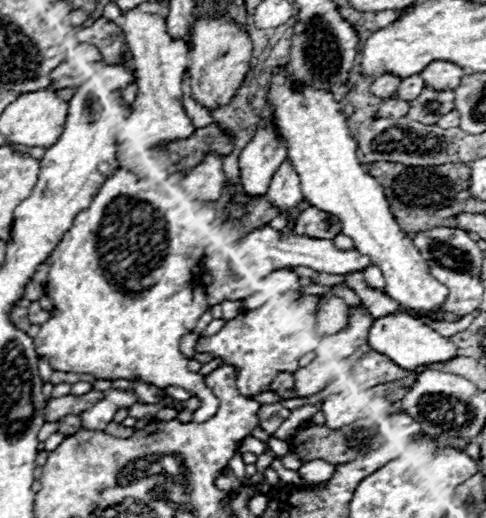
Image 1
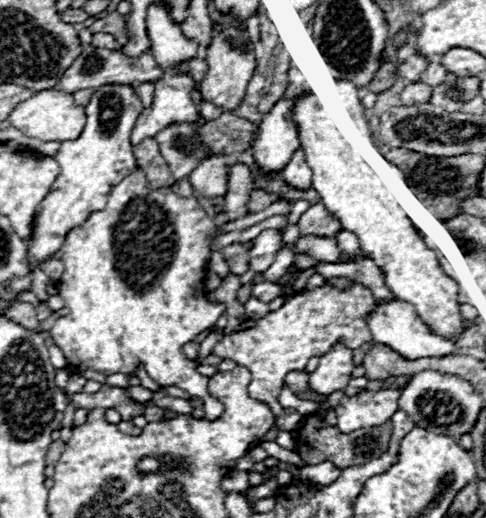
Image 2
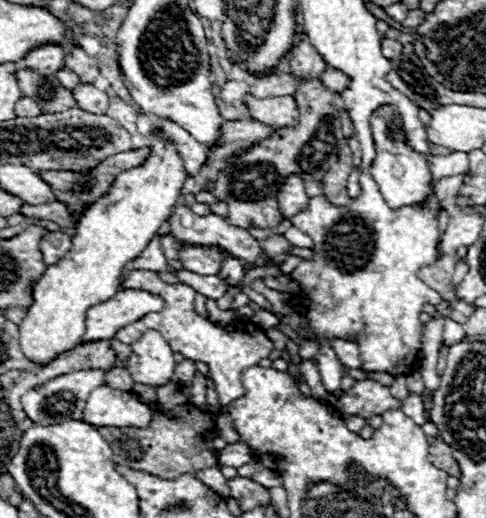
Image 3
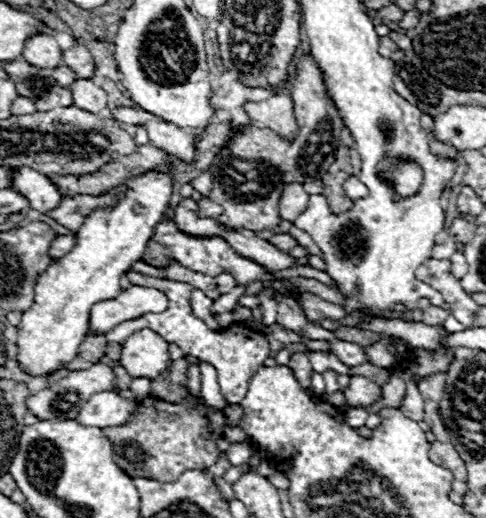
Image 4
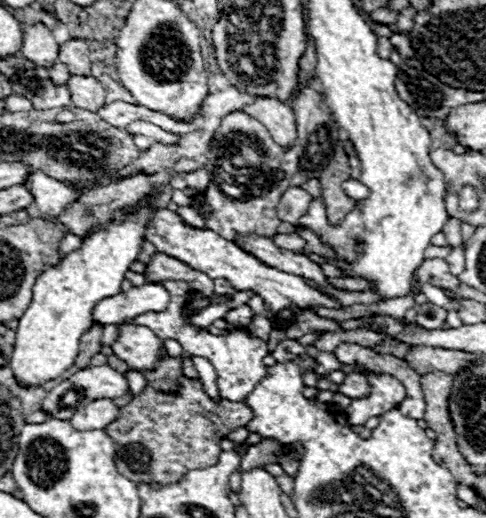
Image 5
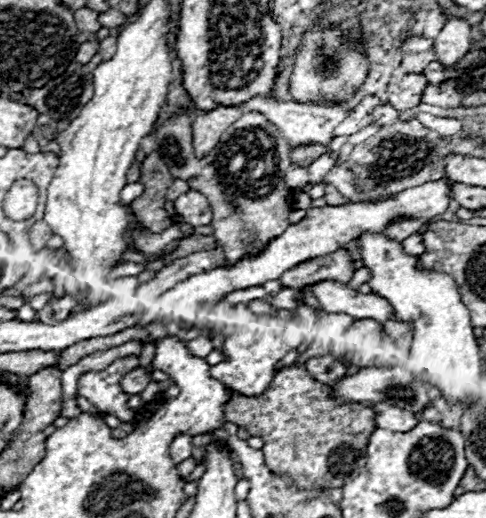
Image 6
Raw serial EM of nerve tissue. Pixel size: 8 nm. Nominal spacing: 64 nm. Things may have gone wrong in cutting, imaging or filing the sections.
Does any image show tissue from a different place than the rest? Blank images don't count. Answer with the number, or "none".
none

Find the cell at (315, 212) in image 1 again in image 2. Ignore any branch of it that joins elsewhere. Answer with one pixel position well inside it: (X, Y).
(316, 222)

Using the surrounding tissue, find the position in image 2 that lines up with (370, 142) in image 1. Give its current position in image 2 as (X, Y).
(391, 130)

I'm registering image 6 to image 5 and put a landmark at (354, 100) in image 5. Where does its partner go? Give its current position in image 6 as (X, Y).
(135, 101)

